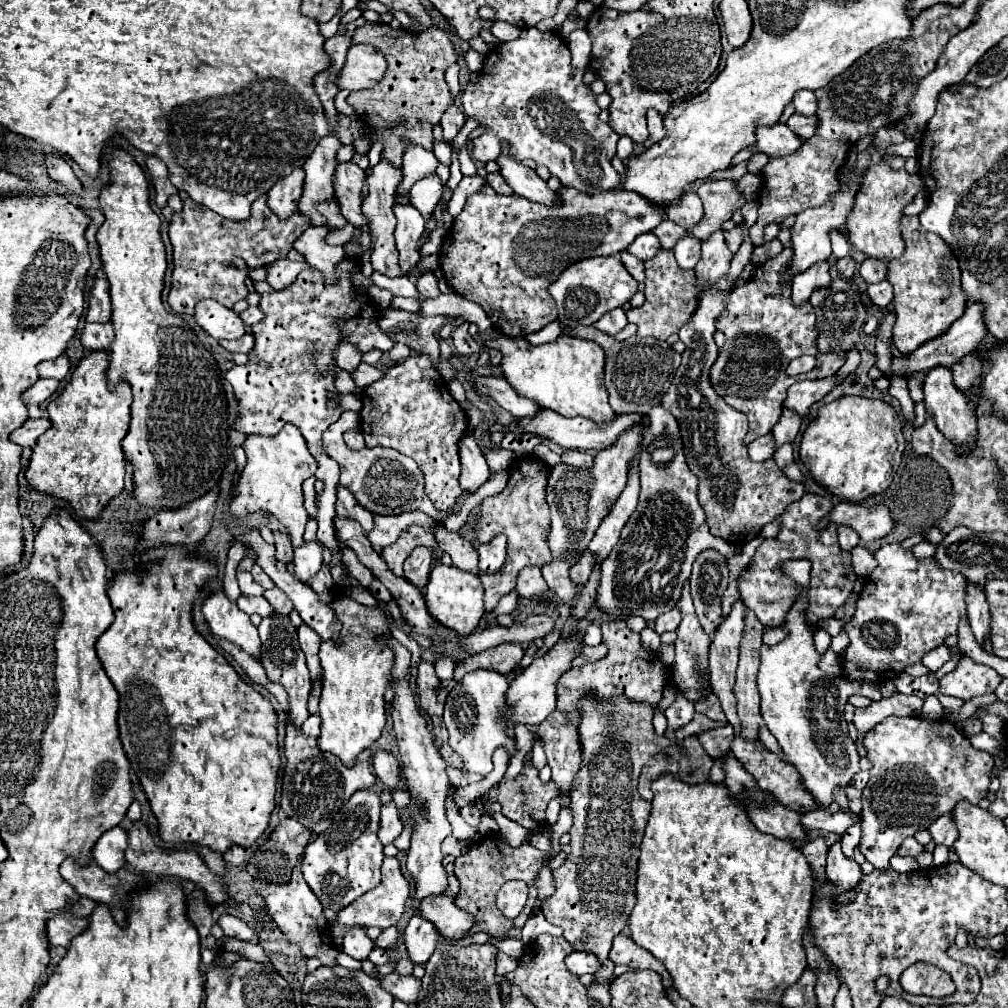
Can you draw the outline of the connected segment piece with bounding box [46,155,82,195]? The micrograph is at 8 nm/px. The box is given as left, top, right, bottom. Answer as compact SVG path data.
M46 155L46 167L48 167L48 175L54 181L58 181L70 195L82 193L82 183L74 175L72 167L60 155Z

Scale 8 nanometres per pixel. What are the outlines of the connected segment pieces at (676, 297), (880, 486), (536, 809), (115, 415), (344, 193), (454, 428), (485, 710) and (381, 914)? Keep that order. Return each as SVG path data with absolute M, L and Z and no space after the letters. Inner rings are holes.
M660 249L658 255L650 261L644 263L646 267L646 301L642 307L634 307L630 309L628 321L638 325L638 335L640 337L654 337L654 339L668 339L672 333L678 333L680 327L690 319L690 315L694 313L694 283L696 283L696 275L690 269L682 269L678 267L676 259L674 259L674 251L666 251Z
M840 397L820 407L818 417L806 427L800 443L800 459L810 467L812 477L834 495L862 501L888 489L894 477L894 459L904 451L902 423L894 407L880 399Z
M528 767L514 781L500 783L498 801L502 805L502 815L508 819L524 825L526 829L542 829L546 825L546 805L554 795L558 795L556 785L552 781L544 785L538 779L538 771L534 767Z
M108 351L86 353L80 359L68 385L46 407L52 427L38 437L26 469L32 489L68 501L76 515L86 519L98 519L106 503L122 491L126 475L120 441L130 423L132 389L126 381L110 389L106 379L108 365Z
M338 163L336 167L336 197L342 207L342 215L346 221L354 227L366 227L368 219L360 209L360 195L362 195L362 185L364 185L366 173L360 169L356 163Z
M410 355L408 359L390 365L384 369L384 377L372 385L368 385L362 391L362 409L360 409L360 429L364 433L366 439L366 447L392 447L396 451L400 451L402 455L412 457L418 467L424 473L426 485L424 491L430 497L430 501L440 509L440 511L448 511L454 507L458 495L462 493L462 487L458 483L460 479L460 459L458 459L458 439L462 439L468 421L466 421L466 413L460 409L460 405L454 401L454 397L450 395L446 381L442 379L442 375L436 371L436 367L432 365L430 359L426 359L426 355Z
M478 669L468 673L460 685L454 685L444 703L444 723L450 733L450 747L462 759L462 773L478 773L486 777L492 771L492 753L496 747L504 747L508 755L516 753L516 739L508 737L508 723L500 717L506 709L508 679L496 671Z
M386 857L384 865L382 865L380 885L374 887L372 891L368 891L366 895L358 897L358 901L350 903L350 907L344 907L338 913L336 923L338 925L374 925L374 927L386 929L386 927L398 923L408 897L410 897L410 883L408 883L408 879L404 877L404 873L400 869L400 861L396 857Z

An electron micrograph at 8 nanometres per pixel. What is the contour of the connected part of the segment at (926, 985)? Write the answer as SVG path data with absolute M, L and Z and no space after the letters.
M916 963L900 975L900 985L910 995L948 997L956 991L952 977L936 965Z

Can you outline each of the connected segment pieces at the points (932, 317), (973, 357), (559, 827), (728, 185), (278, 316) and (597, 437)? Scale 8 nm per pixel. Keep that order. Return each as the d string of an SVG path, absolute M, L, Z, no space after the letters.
M904 215L900 219L900 231L906 241L906 251L902 257L888 261L886 279L894 287L894 345L900 353L910 353L924 341L942 335L946 327L964 315L966 295L962 295L960 267L950 247L946 247L938 235L922 231L918 215Z
M968 353L960 363L952 367L952 375L960 391L970 391L970 387L978 383L978 375L982 375L982 359L978 359L976 353Z
M566 805L566 807L562 807L562 811L560 811L560 817L558 817L558 823L556 825L552 825L552 831L554 831L554 835L552 835L552 849L550 849L550 857L554 857L556 853L560 853L560 843L558 843L558 839L568 831L572 827L572 809L570 809L570 805Z
M734 181L704 183L696 193L704 205L704 217L692 227L690 235L698 241L706 241L712 233L722 231L722 225L732 217L734 209L740 209L746 203L734 189Z
M346 257L338 271L338 287L330 287L324 283L320 271L302 271L298 279L286 287L284 291L264 293L260 299L260 309L264 311L264 319L252 327L256 337L254 349L248 353L246 365L236 365L226 373L226 381L234 387L234 395L238 399L240 419L236 421L236 429L250 435L276 435L286 423L294 423L300 427L310 453L318 461L316 477L326 483L324 491L318 495L318 541L324 543L330 551L338 549L334 535L334 503L336 503L336 487L340 467L334 459L330 459L322 449L322 433L338 421L342 409L328 409L328 391L334 389L334 375L330 371L332 349L340 341L354 343L362 353L368 349L390 351L394 341L378 327L376 307L366 293L358 293L350 279L348 269L360 267L360 259Z
M538 409L538 413L534 417L524 417L524 419L516 419L516 425L526 431L526 433L534 433L540 437L546 437L558 445L562 445L564 449L580 449L580 451L600 451L610 447L610 443L614 443L614 439L618 439L618 435L622 431L626 431L626 427L630 427L630 423L638 423L638 419L644 419L642 415L618 415L614 419L614 423L606 423L606 427L596 427L594 423L590 423L588 419L582 417L562 417L550 409Z

